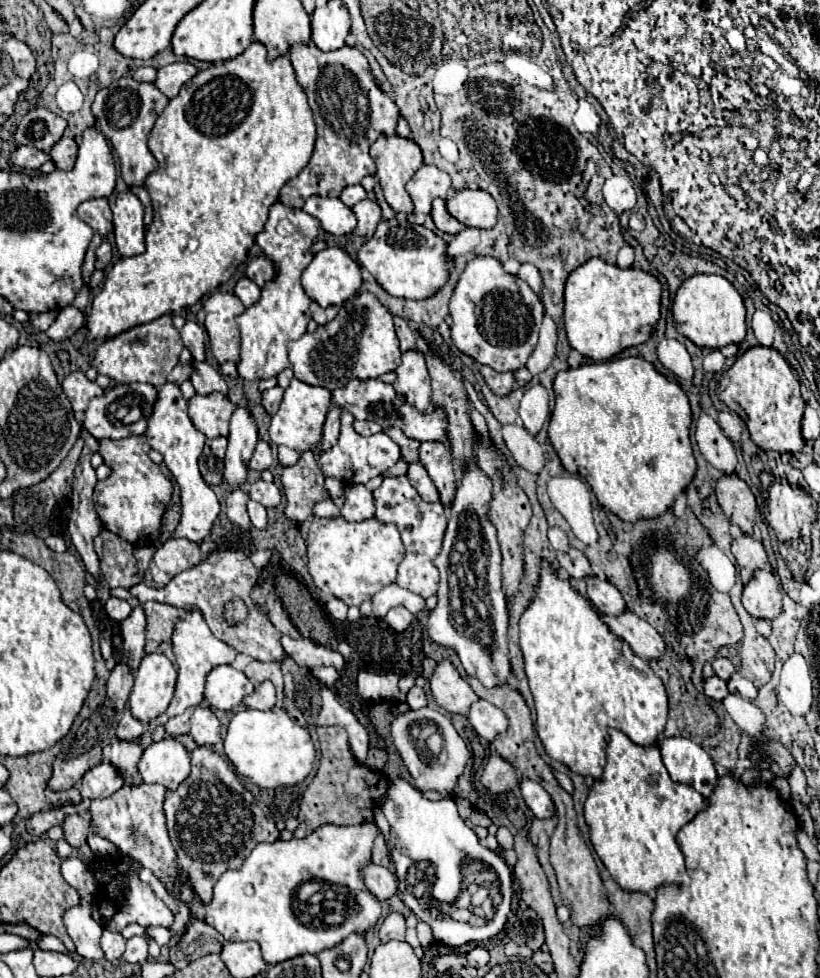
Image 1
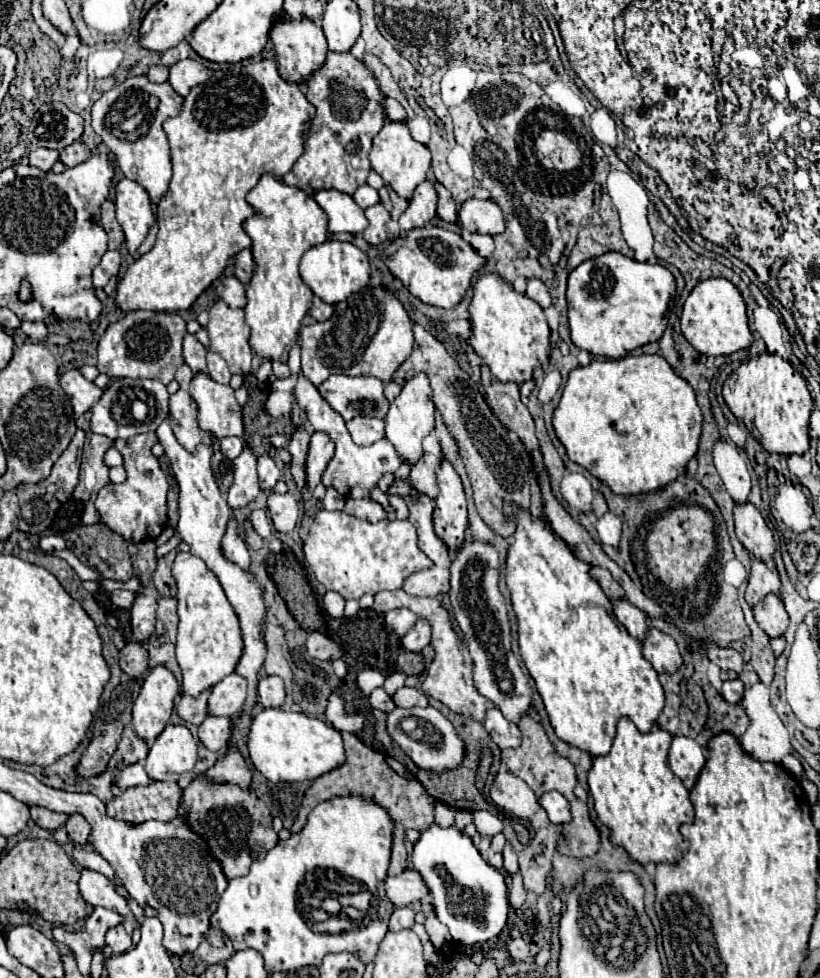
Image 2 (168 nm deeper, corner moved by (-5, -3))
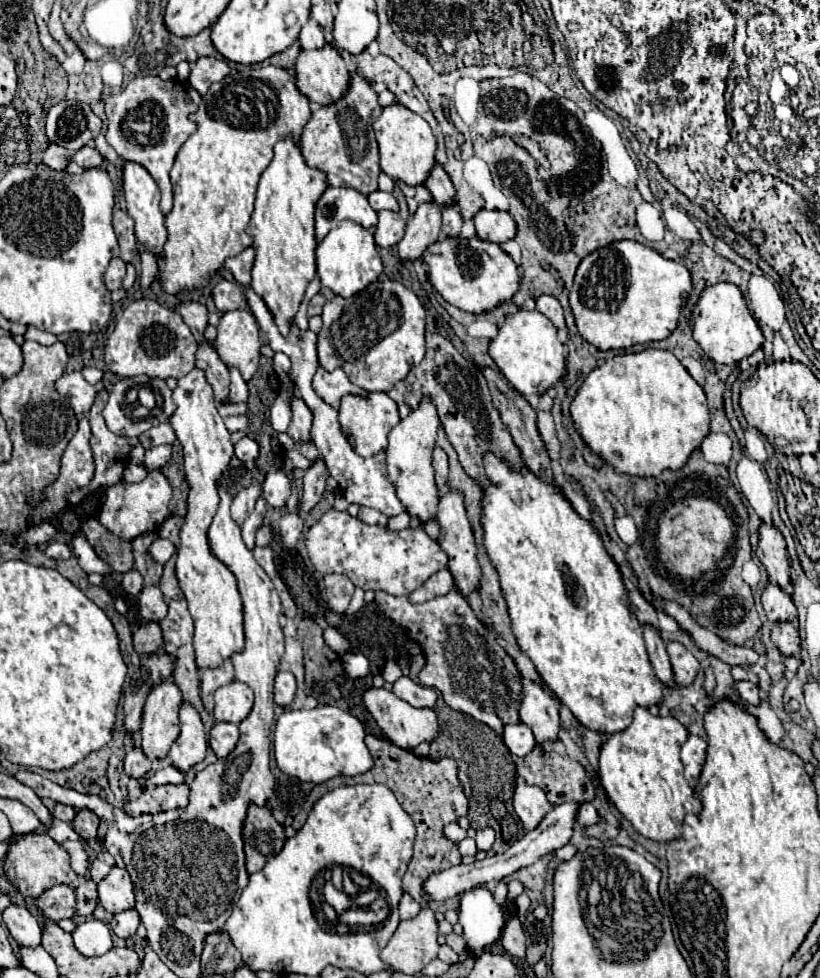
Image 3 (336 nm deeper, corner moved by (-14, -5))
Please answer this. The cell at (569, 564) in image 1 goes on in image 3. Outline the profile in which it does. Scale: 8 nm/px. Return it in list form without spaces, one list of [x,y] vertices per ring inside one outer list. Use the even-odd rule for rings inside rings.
[[[631,591],[629,599],[631,599],[631,609],[633,609],[635,617],[639,619],[639,623],[641,625],[653,625],[657,629],[657,611],[643,599],[643,595],[637,591]]]

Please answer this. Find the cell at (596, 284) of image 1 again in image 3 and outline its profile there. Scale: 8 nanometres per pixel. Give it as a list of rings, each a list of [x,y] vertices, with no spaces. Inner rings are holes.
[[[623,239],[589,253],[579,263],[569,305],[585,341],[601,351],[629,349],[639,343],[667,339],[677,327],[689,293],[691,273],[685,265],[665,259],[647,245]]]

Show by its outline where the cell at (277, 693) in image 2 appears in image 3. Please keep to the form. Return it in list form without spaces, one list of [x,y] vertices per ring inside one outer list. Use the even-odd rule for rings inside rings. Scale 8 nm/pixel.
[[[279,671],[275,677],[275,703],[279,707],[289,707],[295,697],[295,677],[293,673]]]

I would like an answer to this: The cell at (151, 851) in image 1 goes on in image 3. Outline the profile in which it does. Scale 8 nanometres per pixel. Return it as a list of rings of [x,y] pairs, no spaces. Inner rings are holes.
[[[151,785],[143,791],[143,795],[127,807],[129,815],[141,815],[141,813],[159,813],[169,811],[175,807],[185,807],[189,803],[189,787],[183,785]]]

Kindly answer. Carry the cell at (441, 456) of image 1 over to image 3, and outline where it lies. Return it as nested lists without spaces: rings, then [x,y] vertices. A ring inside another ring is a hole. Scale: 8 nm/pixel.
[[[451,491],[449,495],[441,497],[441,501],[439,501],[439,511],[437,511],[437,521],[439,521],[439,527],[441,527],[439,545],[441,545],[441,549],[443,549],[443,551],[447,553],[447,557],[449,557],[447,569],[451,571],[453,581],[455,581],[455,587],[459,589],[459,593],[461,593],[463,597],[467,597],[469,593],[473,593],[475,589],[479,589],[481,567],[479,567],[477,557],[475,557],[477,547],[475,547],[473,531],[471,531],[467,513],[465,513],[465,505],[463,505],[463,495],[461,495],[461,493]]]

